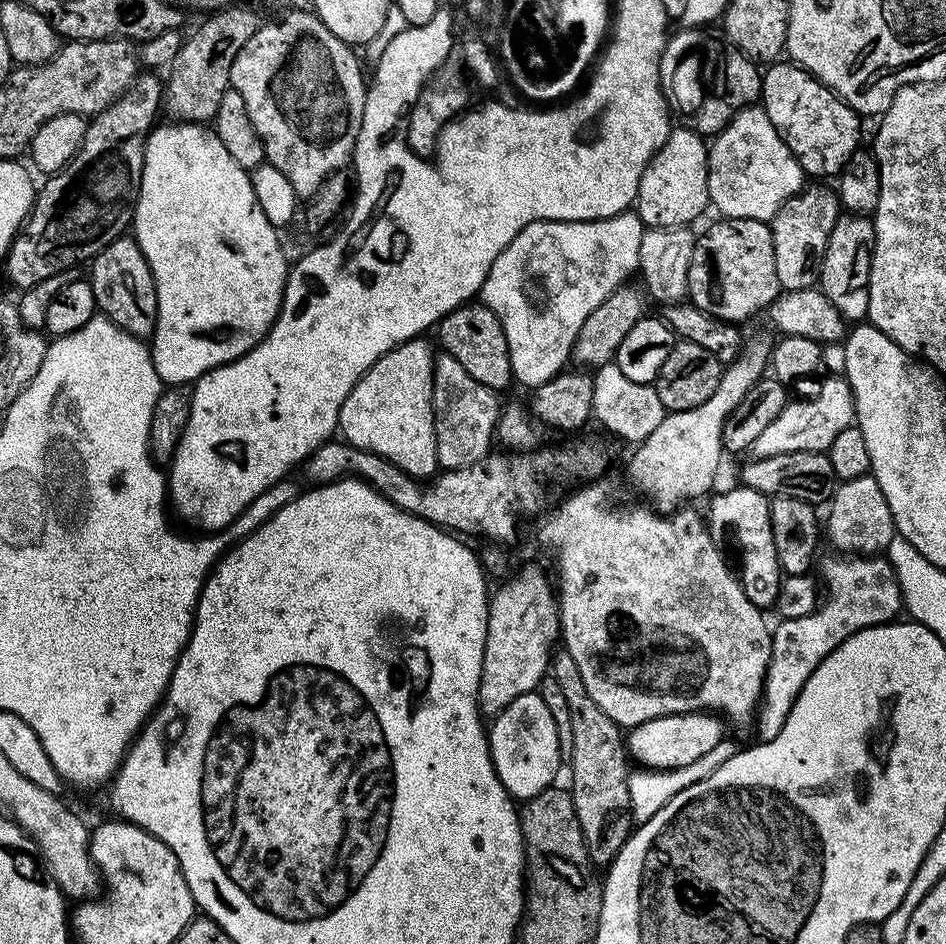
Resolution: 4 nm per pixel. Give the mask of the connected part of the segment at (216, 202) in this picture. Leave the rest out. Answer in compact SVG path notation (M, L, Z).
M167 123L153 127L148 134L148 145L144 148L144 169L140 179L140 192L136 196L130 228L142 254L148 260L154 286L157 288L156 326L150 337L152 365L157 377L165 385L184 386L187 385L187 380L195 382L206 373L213 372L224 364L231 364L233 360L246 355L272 329L272 324L278 318L284 301L284 284L288 280L290 260L284 257L284 248L280 245L281 233L268 221L266 214L262 214L262 206L258 206L258 198L254 198L251 175L238 162L234 162L234 158L230 158L230 150L222 146L215 131L199 123Z

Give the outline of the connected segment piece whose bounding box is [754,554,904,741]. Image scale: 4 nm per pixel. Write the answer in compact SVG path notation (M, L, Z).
M831 554L818 564L818 576L822 581L823 596L816 609L808 616L802 618L781 619L780 625L775 625L772 633L772 649L770 650L770 662L764 679L764 695L760 697L760 707L754 717L754 729L761 741L772 740L778 730L786 722L802 686L818 670L818 666L830 655L846 638L858 634L867 628L873 628L879 624L891 624L901 615L904 599L898 586L898 578L894 574L892 564L880 554Z

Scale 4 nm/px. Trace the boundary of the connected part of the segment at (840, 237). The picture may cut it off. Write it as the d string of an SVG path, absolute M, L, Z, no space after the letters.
M841 214L830 230L826 254L820 263L818 287L848 322L860 322L868 315L868 279L872 269L872 248L876 225L864 214Z

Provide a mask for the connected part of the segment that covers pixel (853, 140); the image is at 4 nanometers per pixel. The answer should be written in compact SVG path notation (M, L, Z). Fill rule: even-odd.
M772 62L763 69L760 100L764 113L799 160L805 174L812 178L839 177L848 159L861 147L861 117L855 108L805 68L795 62L784 63Z

